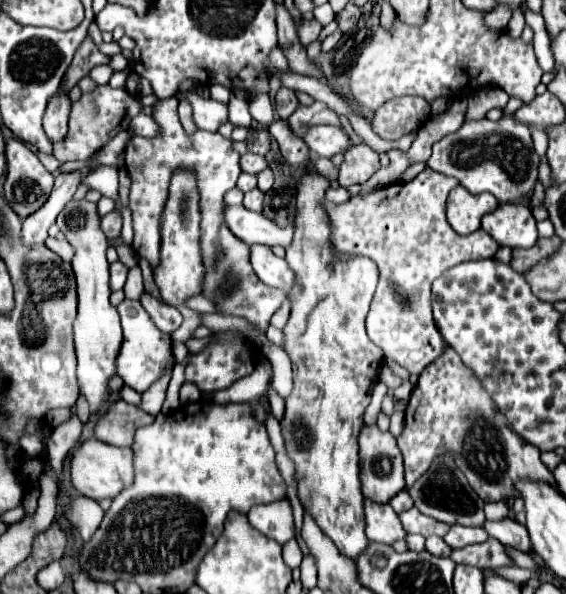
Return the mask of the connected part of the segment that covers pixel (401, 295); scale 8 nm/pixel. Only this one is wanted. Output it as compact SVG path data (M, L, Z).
M426 168L410 182L354 196L344 204L322 200L322 208L330 220L330 248L338 258L366 256L378 266L378 290L366 318L370 340L384 350L386 360L400 364L410 374L420 374L448 348L432 318L430 286L434 278L460 262L492 258L500 248L484 230L460 236L450 228L444 212L446 196L454 186L458 186L456 178Z

